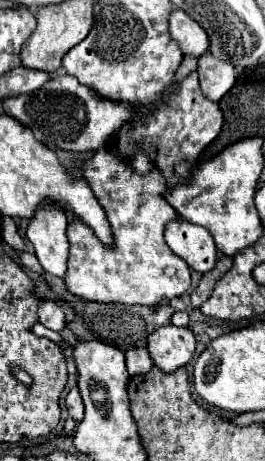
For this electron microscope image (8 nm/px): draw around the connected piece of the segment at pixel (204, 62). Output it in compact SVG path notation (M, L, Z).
M210 52L198 58L198 76L200 76L200 88L206 98L212 102L218 102L236 82L238 74L230 62L214 58Z

